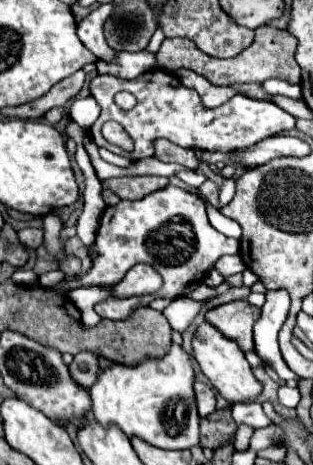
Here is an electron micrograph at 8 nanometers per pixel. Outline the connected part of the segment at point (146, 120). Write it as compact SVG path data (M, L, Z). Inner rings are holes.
M155 69L155 75L143 73L131 81L111 77L111 75L97 75L91 81L89 89L91 89L91 95L97 99L97 103L101 105L101 115L95 121L95 125L91 127L93 141L99 147L113 151L115 155L123 155L123 157L131 157L131 159L145 159L147 155L153 155L153 141L157 141L157 139L169 139L171 143L175 143L179 147L189 147L189 149L193 147L193 149L201 149L201 151L229 153L229 151L237 151L241 147L253 145L259 139L267 139L271 135L291 131L291 129L295 129L295 123L297 123L297 117L289 115L287 111L277 107L273 101L251 99L245 95L235 95L233 99L229 99L227 103L223 103L215 109L201 107L201 99L197 95L197 91L183 87L177 77L163 73L159 69ZM119 91L129 91L137 97L135 109L123 111L115 105L113 97ZM109 119L121 123L123 129L127 131L127 135L133 139L133 143L135 143L133 153L127 153L125 149L111 145L103 139L101 127Z

